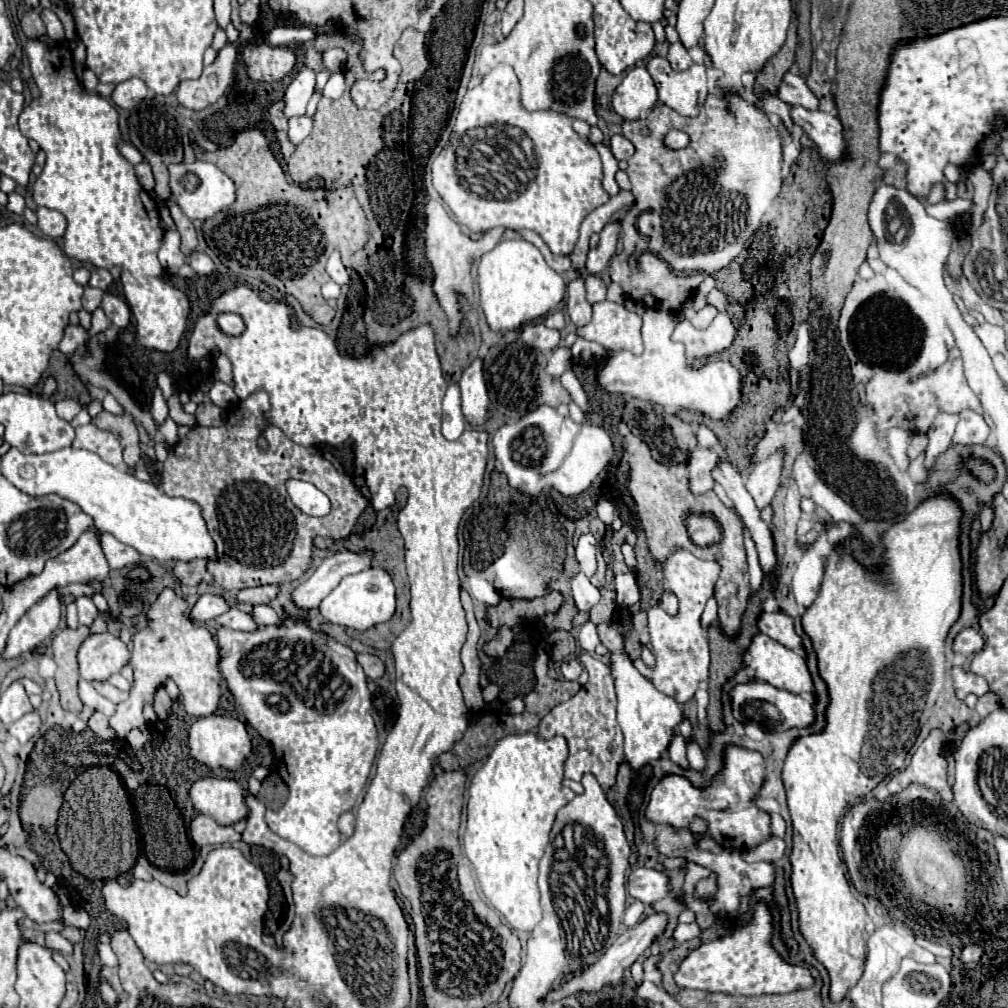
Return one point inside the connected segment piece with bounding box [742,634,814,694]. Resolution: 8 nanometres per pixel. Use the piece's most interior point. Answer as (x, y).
(773, 663)

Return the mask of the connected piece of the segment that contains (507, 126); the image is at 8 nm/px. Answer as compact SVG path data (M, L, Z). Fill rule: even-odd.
M498 66L494 72L492 72L492 80L490 80L494 86L488 88L488 80L486 84L482 86L476 86L472 90L466 92L462 104L460 104L460 110L458 110L458 118L456 118L456 124L454 124L454 130L450 134L450 144L436 156L434 164L432 164L432 184L436 188L436 192L442 196L442 200L446 202L446 206L454 212L456 220L464 226L468 226L472 232L484 232L484 230L490 230L490 228L496 228L496 226L504 226L504 228L510 228L510 230L532 230L536 234L540 234L540 238L548 244L548 248L552 250L552 254L570 254L576 240L578 240L578 228L582 224L582 220L592 212L596 210L598 206L606 204L610 200L610 196L602 190L602 162L600 162L600 154L594 146L588 146L586 142L580 140L580 136L574 132L572 128L572 118L564 116L564 114L556 114L556 112L550 112L550 110L538 110L538 112L528 112L520 106L520 84L518 84L518 78L514 74L514 70L510 66ZM496 80L504 80L508 82L508 88L502 90L498 88Z

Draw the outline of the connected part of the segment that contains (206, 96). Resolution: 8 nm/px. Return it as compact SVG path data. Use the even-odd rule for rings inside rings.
M230 24L226 28L228 42L220 48L218 58L204 68L198 80L184 80L176 90L176 98L184 108L190 110L204 110L212 106L228 88L232 80L232 70L238 58L238 48L234 46L238 34L236 28Z

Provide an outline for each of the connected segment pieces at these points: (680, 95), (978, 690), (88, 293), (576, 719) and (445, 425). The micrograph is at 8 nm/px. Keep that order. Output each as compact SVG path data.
M652 58L646 68L656 82L662 104L682 116L698 116L708 96L704 64L692 64L684 72L674 72L666 58Z
M960 666L952 668L952 680L954 680L954 692L960 700L964 700L966 694L982 696L988 692L988 684L982 676L978 676L974 672L966 672Z
M84 286L84 296L82 296L82 306L88 310L88 312L94 312L98 306L100 306L100 300L102 300L104 292L100 288L92 288L92 286Z
M590 654L580 656L582 666L588 670L590 678L580 688L578 694L574 694L570 700L554 706L538 724L538 738L552 738L552 736L564 736L568 742L568 758L564 762L564 776L570 780L580 780L584 772L592 772L602 790L606 792L614 784L614 776L618 770L618 764L624 760L622 752L622 730L616 722L616 694L614 694L614 682L608 670L608 664L602 660L592 658Z
M450 384L444 396L444 416L442 416L442 436L446 440L456 440L464 432L464 418L460 412L460 390L458 384Z

